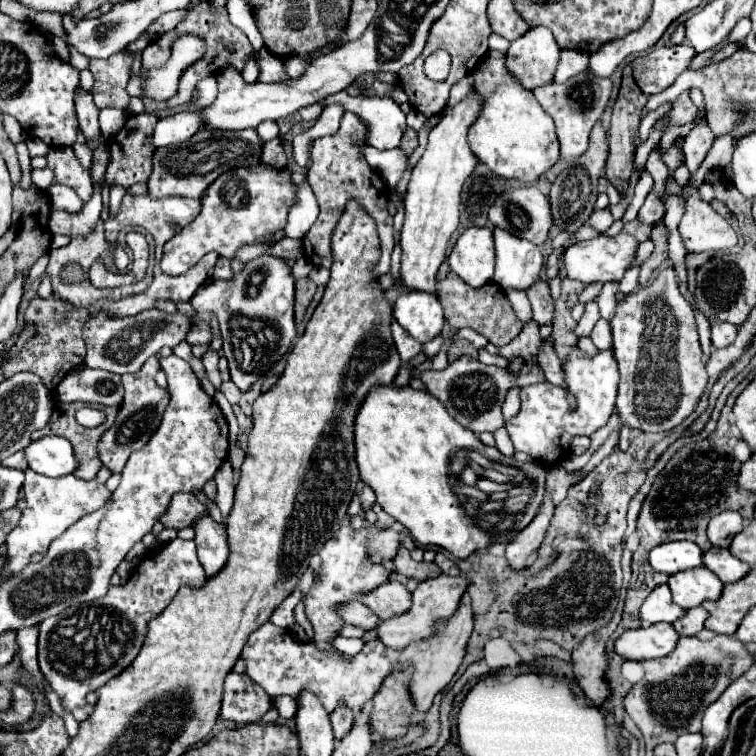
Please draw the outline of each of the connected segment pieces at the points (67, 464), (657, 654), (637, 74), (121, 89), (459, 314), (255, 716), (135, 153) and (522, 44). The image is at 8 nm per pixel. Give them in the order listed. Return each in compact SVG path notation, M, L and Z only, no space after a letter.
M45 436L37 442L31 442L25 448L25 456L31 470L51 478L73 474L79 466L71 442L63 436Z
M653 624L623 632L615 642L615 652L627 660L665 658L677 646L679 634L671 624Z
M687 44L655 48L647 56L639 56L631 62L633 78L643 94L659 94L667 90L683 70L689 68L695 54L697 52Z
M117 52L107 60L91 60L91 74L95 76L95 86L91 90L97 108L119 108L129 106L129 94L125 90L131 76L133 54Z
M449 272L443 280L437 280L437 298L443 304L447 322L455 330L471 328L471 330L483 334L495 346L509 344L513 338L517 338L517 334L523 328L523 324L517 320L517 316L515 316L515 312L507 300L505 292L495 282L475 289L463 284L463 280L459 276Z
M231 672L227 676L223 690L223 706L221 706L223 718L235 720L237 724L259 722L269 708L271 708L271 698L263 692L261 686L249 680L247 674Z
M137 114L137 116L129 116L123 130L109 142L109 152L111 152L111 160L107 166L107 184L121 184L121 186L131 186L135 182L145 182L149 180L151 168L153 168L153 146L151 146L151 136L153 136L153 128L157 124L157 118L151 114Z
M537 26L511 42L507 52L507 70L521 82L521 86L525 86L525 90L539 88L553 82L559 54L561 48L551 30Z

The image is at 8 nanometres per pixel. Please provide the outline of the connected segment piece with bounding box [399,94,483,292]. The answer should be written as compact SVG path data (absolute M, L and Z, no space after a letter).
M467 94L453 110L441 118L441 122L429 132L429 142L423 158L413 168L411 182L405 194L405 224L401 230L401 280L411 290L433 292L435 276L439 266L445 260L447 242L459 226L459 194L465 178L477 166L477 156L473 156L467 130L473 126L473 120L481 114L483 96Z

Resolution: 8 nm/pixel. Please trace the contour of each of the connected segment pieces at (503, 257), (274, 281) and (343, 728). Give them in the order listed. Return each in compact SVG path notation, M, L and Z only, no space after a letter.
M495 228L495 282L505 290L527 292L539 278L543 270L543 254L529 240L519 240L509 232Z
M265 254L247 262L243 270L229 280L211 278L191 298L197 313L213 312L219 318L223 352L229 360L231 380L241 392L247 392L251 384L289 350L295 338L293 294L295 278L287 262Z
M343 706L337 708L337 710L333 712L333 716L331 716L331 724L333 724L333 734L335 734L335 738L341 740L345 734L349 734L353 722L355 722L355 716L353 716L347 708L343 708Z

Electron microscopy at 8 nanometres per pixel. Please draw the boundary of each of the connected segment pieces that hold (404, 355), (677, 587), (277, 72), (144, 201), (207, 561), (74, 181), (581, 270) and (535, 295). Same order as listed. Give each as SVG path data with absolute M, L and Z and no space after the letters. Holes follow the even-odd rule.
M395 320L391 322L391 332L393 332L393 340L403 364L407 364L411 358L415 358L421 352L421 344L415 338L411 338Z
M705 566L677 572L669 578L669 588L673 592L673 602L683 610L701 606L705 600L719 600L723 592L723 582L713 576Z
M267 48L259 50L255 54L257 64L261 66L261 82L281 82L281 80L289 80L289 76L283 72L283 60L273 56L271 52L267 52Z
M131 194L123 196L117 214L111 214L107 218L107 222L105 222L105 238L113 248L116 267L127 267L127 253L117 243L118 234L123 228L127 228L127 226L141 226L141 228L145 228L153 236L153 240L155 240L155 260L159 260L161 258L161 248L165 244L165 238L169 241L181 230L181 220L197 218L199 210L201 210L201 200L199 198L177 198L177 196L171 196L171 198L151 198L147 194L143 194L143 196L131 196ZM173 206L179 206L179 208L183 206L183 212L175 214Z
M203 516L195 526L195 544L197 544L197 556L205 570L207 578L213 578L221 568L225 566L229 558L229 546L227 546L227 532L225 526L211 520L211 516Z
M51 148L47 156L49 168L55 172L55 180L73 188L81 198L91 198L93 184L87 172L81 170L79 160L71 148Z
M621 230L619 234L615 234L611 238L605 234L599 234L593 240L585 240L585 242L577 242L577 244L569 246L563 254L563 270L567 272L569 278L579 280L583 284L619 282L625 276L625 272L635 264L637 246L639 246L639 242L635 240L635 236L631 236L625 230Z
M541 280L537 282L531 290L529 290L529 302L533 306L533 320L539 324L539 326L545 326L545 324L553 324L553 298L551 298L551 292L549 292L549 284L547 280Z

